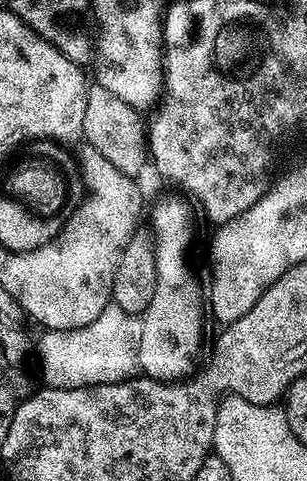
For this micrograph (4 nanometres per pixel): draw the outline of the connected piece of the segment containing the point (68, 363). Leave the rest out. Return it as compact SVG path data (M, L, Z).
M110 304L94 324L73 330L45 329L38 338L38 374L45 387L82 388L123 382L137 373L144 323L139 317Z

